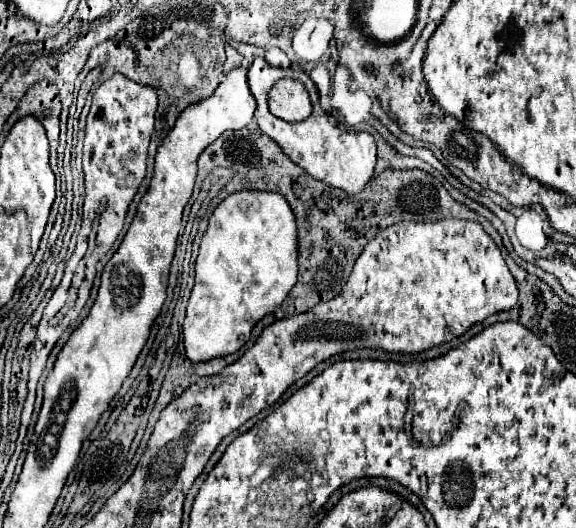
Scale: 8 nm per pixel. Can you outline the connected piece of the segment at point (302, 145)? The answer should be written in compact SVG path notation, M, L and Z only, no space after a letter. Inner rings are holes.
M257 57L247 71L247 83L251 89L251 95L257 101L257 109L255 109L255 121L259 123L261 131L265 135L269 135L281 149L285 155L289 155L289 159L293 163L297 163L303 171L307 171L309 175L317 177L319 181L331 185L331 187L339 187L347 193L359 193L369 179L373 177L373 169L375 169L375 139L371 133L367 131L343 131L339 129L329 115L321 109L319 105L319 95L317 95L317 87L315 83L309 79L309 75L303 69L281 69L281 67L273 67L269 65L263 57ZM281 77L293 77L299 79L307 91L309 91L309 99L313 103L313 113L305 119L305 121L283 121L275 115L271 115L269 107L267 107L267 93L271 89L271 85L281 79Z

